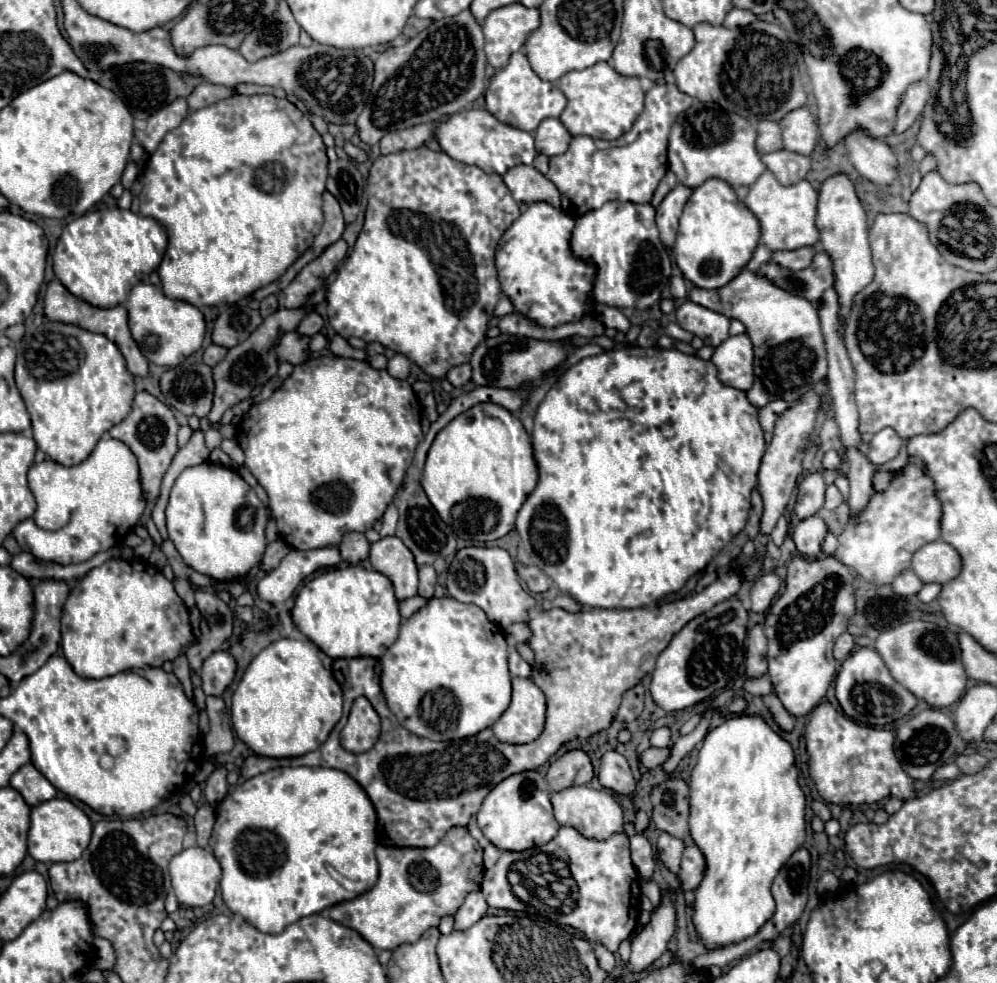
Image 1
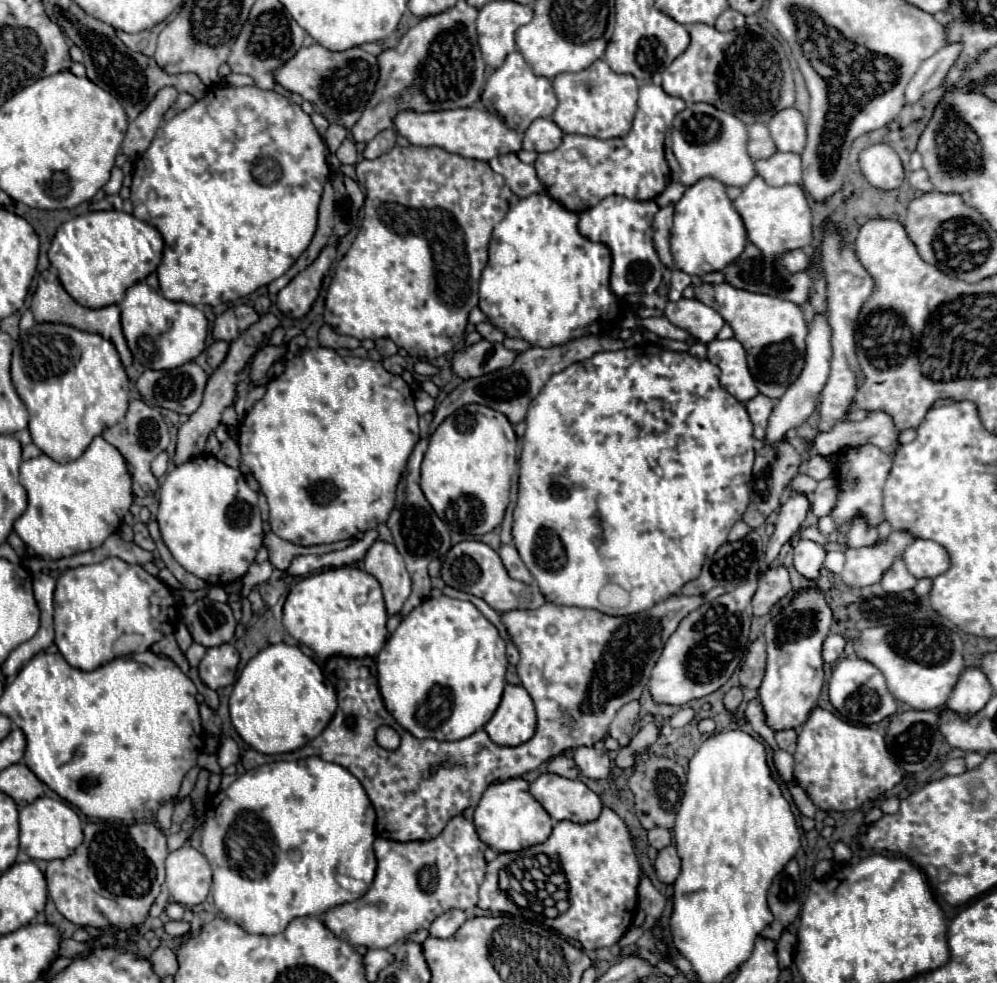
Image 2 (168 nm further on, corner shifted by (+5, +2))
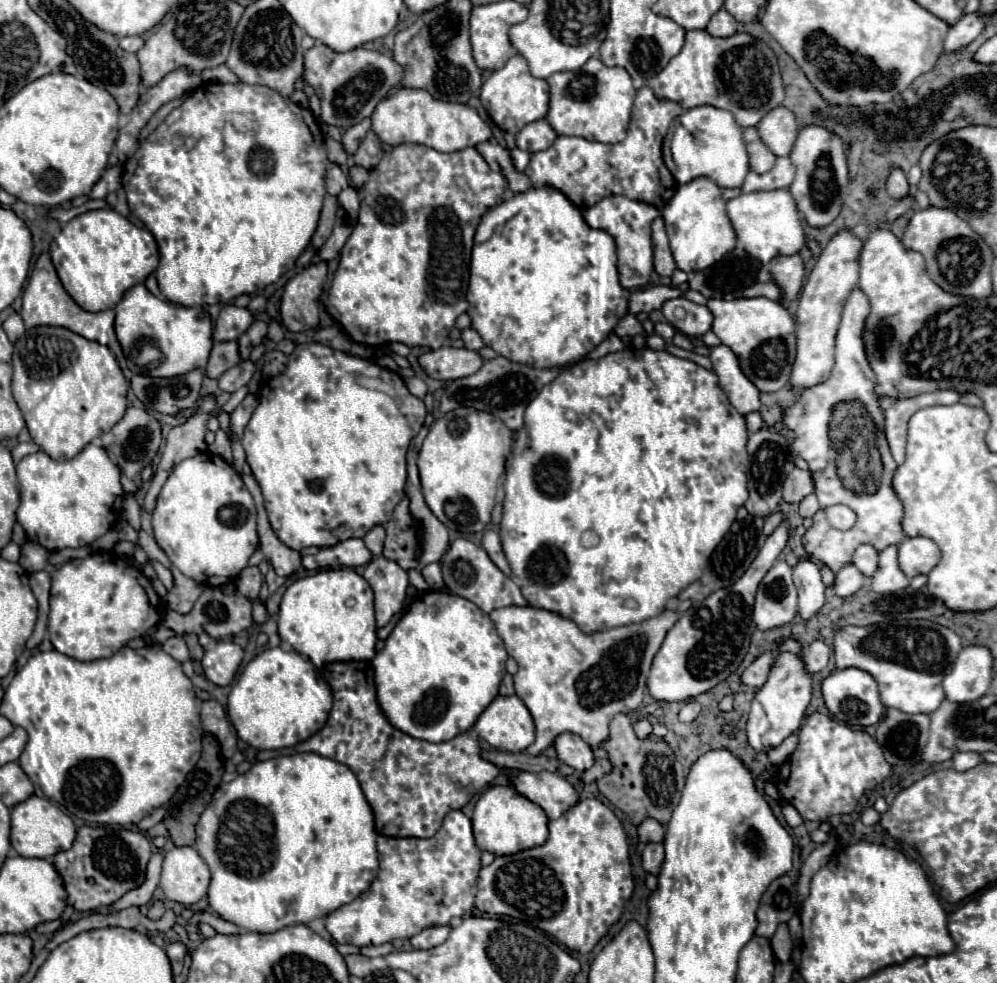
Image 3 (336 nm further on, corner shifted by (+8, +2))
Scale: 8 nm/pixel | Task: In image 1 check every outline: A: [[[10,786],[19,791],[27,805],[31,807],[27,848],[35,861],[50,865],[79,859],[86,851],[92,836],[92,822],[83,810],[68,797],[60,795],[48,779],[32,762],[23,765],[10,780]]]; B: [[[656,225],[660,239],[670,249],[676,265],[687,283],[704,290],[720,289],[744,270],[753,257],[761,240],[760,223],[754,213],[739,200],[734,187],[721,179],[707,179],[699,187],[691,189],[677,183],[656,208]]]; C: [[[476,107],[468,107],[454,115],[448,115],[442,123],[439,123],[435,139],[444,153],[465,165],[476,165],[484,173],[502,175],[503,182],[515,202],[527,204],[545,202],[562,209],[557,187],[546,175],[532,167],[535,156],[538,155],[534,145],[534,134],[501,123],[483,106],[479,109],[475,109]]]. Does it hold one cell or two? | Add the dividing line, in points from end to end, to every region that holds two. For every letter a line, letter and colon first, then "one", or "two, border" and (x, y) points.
A: two, border (59, 795), (40, 802), (31, 808)
B: two, border (692, 189), (678, 218), (677, 232), (670, 249)
C: two, border (531, 166), (518, 164), (502, 176)

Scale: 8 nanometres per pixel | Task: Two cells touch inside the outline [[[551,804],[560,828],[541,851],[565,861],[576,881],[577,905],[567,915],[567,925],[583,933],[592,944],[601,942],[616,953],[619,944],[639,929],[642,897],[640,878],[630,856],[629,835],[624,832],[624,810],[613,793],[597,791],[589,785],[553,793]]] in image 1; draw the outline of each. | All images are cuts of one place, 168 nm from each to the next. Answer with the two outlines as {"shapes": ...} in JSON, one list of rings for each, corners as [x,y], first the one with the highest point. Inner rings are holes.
{"shapes":[[[[589,785],[568,787],[567,790],[551,794],[551,804],[560,826],[573,827],[587,839],[606,841],[615,834],[624,833],[624,810],[610,791],[597,791]]],[[[560,826],[557,835],[541,847],[543,853],[569,865],[576,881],[576,907],[567,915],[567,925],[584,934],[592,944],[601,942],[616,953],[619,944],[639,929],[641,883],[630,856],[626,832],[613,835],[606,841],[594,841],[580,835],[573,827]]]]}

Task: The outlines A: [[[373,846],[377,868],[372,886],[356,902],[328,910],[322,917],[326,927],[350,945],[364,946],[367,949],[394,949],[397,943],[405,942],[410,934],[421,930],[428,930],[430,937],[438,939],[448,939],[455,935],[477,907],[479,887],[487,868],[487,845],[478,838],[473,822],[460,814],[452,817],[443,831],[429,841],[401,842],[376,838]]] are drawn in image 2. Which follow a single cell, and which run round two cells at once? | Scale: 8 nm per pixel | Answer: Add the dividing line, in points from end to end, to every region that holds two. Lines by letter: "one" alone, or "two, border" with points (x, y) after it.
A: two, border (469, 913), (458, 908), (451, 908), (440, 914), (427, 929)

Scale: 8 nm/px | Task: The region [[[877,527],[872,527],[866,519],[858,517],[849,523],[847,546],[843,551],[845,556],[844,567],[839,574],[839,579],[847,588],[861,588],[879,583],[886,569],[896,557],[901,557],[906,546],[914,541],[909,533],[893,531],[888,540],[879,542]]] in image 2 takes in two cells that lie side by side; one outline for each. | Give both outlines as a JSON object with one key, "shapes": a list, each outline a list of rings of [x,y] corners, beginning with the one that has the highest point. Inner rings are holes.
{"shapes":[[[[858,517],[849,523],[847,546],[860,548],[873,548],[879,542],[877,527],[872,527],[866,519]]],[[[893,531],[888,540],[878,542],[873,548],[846,546],[844,567],[839,579],[847,588],[861,588],[879,583],[886,569],[896,557],[901,557],[906,546],[914,541],[909,533]]]]}

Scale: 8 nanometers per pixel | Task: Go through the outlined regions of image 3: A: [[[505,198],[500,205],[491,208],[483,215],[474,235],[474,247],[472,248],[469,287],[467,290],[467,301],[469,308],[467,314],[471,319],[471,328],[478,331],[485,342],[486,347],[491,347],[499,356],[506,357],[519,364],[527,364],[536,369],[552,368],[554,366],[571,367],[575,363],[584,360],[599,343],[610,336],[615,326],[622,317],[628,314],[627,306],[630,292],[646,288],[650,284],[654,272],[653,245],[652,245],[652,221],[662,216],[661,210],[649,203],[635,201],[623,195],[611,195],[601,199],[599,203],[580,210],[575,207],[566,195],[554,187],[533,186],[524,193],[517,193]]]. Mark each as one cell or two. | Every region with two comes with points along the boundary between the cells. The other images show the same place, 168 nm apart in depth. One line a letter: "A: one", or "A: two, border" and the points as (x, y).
A: two, border (582, 210), (582, 218), (592, 228), (604, 230), (614, 241), (618, 282), (629, 292)

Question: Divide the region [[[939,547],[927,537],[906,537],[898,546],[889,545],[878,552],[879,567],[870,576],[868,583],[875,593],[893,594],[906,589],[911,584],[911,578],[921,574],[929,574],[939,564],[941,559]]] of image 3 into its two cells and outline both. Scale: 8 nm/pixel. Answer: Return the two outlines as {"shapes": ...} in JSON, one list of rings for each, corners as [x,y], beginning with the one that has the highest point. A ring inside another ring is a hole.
{"shapes":[[[[906,537],[898,545],[898,563],[909,578],[929,574],[941,557],[939,547],[927,537]]],[[[889,545],[878,552],[878,561],[879,567],[868,579],[870,589],[875,593],[893,594],[910,586],[911,578],[901,571],[898,563],[898,546]]]]}

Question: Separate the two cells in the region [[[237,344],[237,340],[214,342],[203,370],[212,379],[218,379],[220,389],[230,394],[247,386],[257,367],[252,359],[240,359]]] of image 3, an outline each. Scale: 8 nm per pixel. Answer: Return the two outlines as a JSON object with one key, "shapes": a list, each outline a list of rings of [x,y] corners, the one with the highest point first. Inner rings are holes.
{"shapes":[[[[237,340],[213,343],[207,366],[203,370],[207,376],[219,380],[223,373],[239,364],[241,359],[237,344]]],[[[252,359],[240,360],[238,365],[234,365],[226,373],[223,373],[218,380],[220,389],[232,394],[241,387],[247,386],[255,375],[255,367],[257,367],[255,362]]]]}

